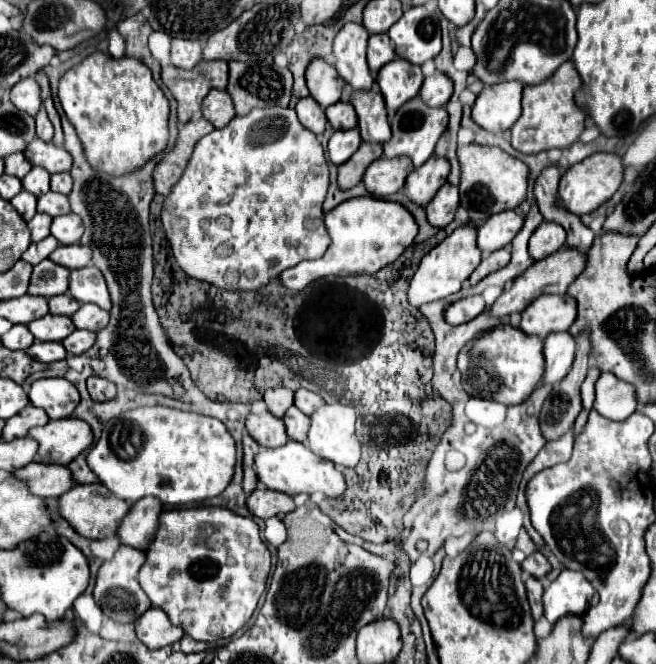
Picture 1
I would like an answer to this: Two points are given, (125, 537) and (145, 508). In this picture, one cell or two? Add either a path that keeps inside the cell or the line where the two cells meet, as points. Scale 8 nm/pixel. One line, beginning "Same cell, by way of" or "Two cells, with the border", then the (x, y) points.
Same cell, by way of (127, 533)

